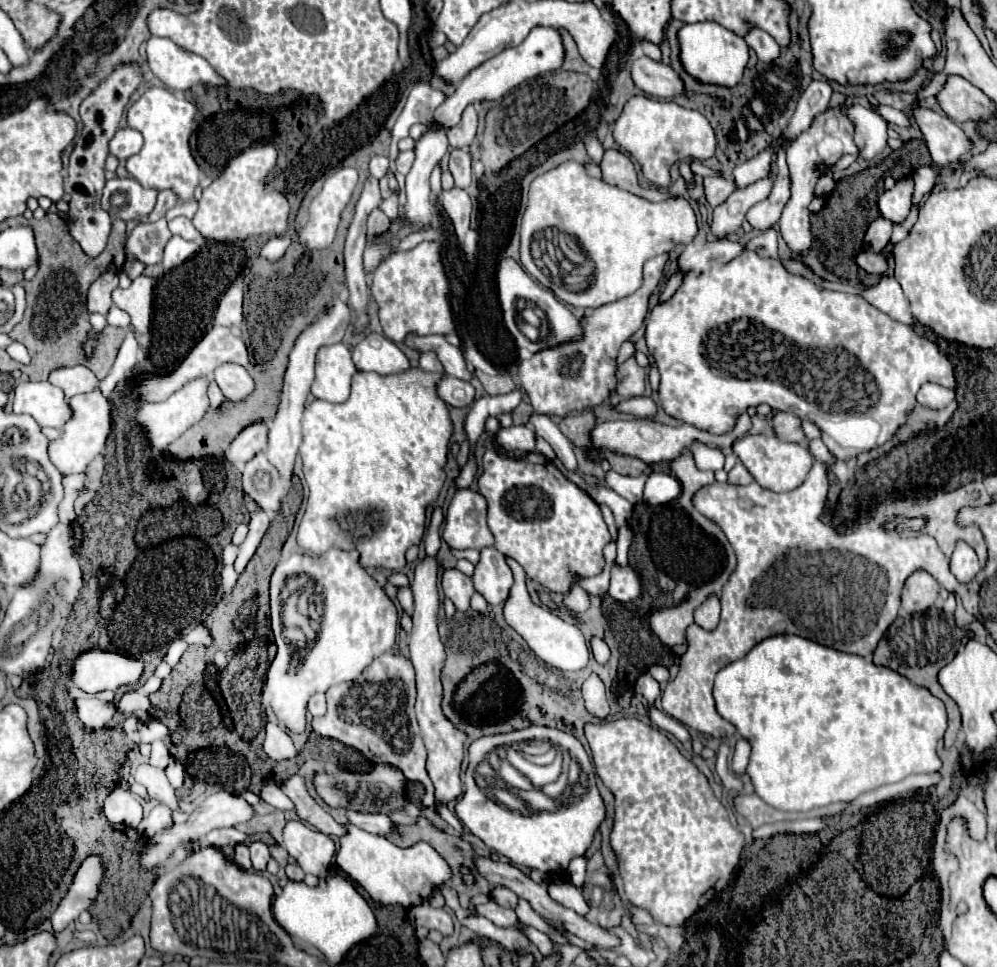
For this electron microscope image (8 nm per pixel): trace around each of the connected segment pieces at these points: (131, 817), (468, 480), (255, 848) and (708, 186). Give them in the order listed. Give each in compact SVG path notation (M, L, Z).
M113 789L113 793L105 799L103 813L115 825L137 827L133 823L139 823L143 819L143 811L139 813L135 807L137 807L137 801L133 795L129 795L127 791L121 791L121 789Z
M469 459L469 461L465 463L465 467L461 469L459 477L455 479L455 489L459 491L459 489L467 489L467 487L471 487L471 483L475 481L475 471L477 471L477 465L475 465L473 459Z
M253 841L253 843L249 845L249 849L251 849L253 869L255 869L257 873L263 873L263 871L267 869L267 863L269 863L269 849L267 849L267 845L261 843L261 841Z
M716 177L704 178L703 185L705 197L711 206L717 206L723 203L725 197L736 188L733 181Z

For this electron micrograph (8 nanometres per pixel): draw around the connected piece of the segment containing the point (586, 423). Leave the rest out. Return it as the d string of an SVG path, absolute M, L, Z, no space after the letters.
M583 411L579 415L577 413L567 415L557 423L561 433L577 447L589 445L589 431L593 429L593 425L595 425L595 415L589 411Z

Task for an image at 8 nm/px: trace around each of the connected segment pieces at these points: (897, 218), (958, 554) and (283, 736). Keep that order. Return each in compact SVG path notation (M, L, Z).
M903 177L895 183L893 189L885 191L879 197L879 211L885 219L893 223L901 223L911 209L911 197L913 197L915 181L911 177Z
M959 543L955 553L951 555L951 561L949 561L949 569L951 573L955 575L955 579L959 583L971 583L973 577L981 571L981 565L977 561L977 555L973 553L973 549L965 543Z
M267 721L263 750L274 760L293 758L297 755L293 741L287 731L275 721Z

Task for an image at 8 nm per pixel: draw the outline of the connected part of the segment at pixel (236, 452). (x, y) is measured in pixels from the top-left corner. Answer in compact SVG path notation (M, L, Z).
M251 423L231 441L225 451L229 461L249 461L255 453L259 453L267 445L267 425Z

